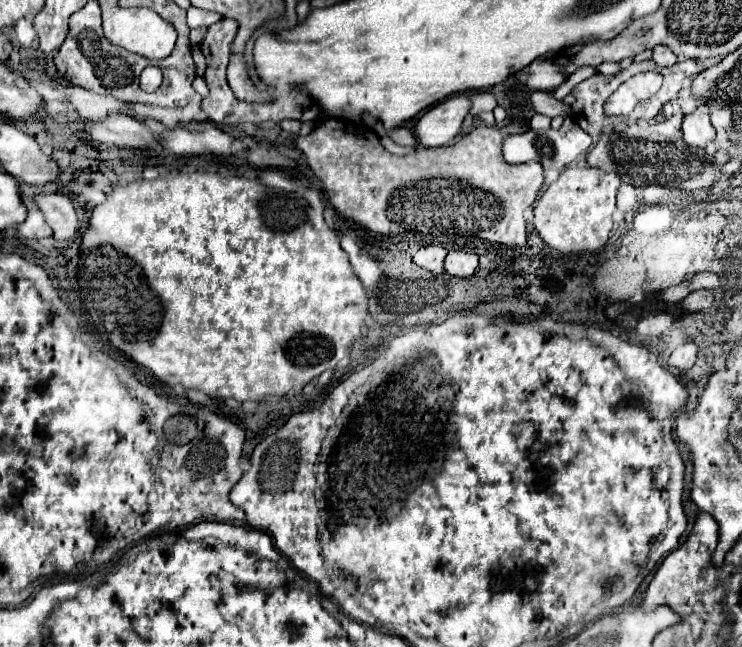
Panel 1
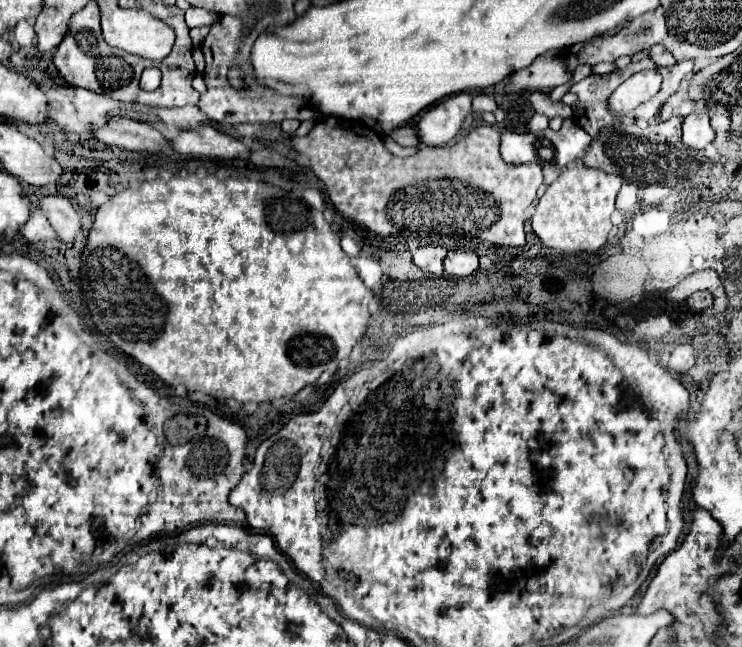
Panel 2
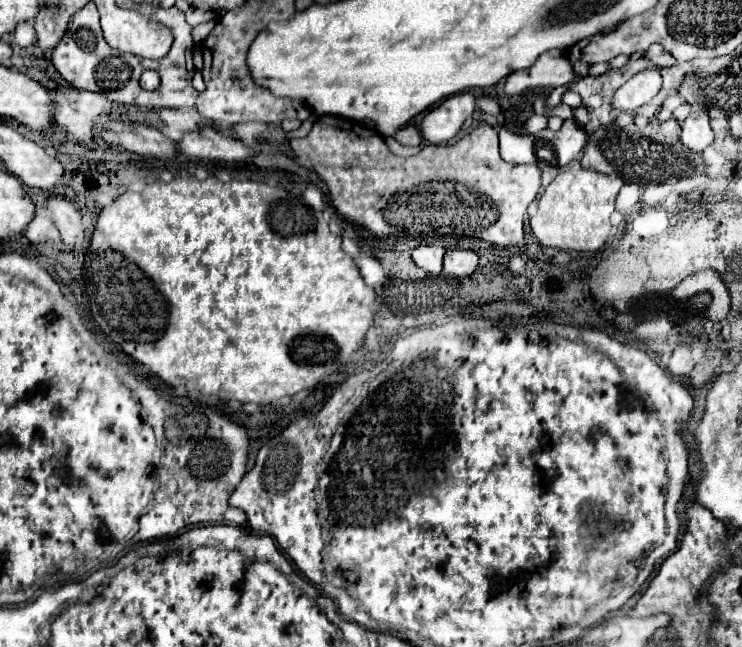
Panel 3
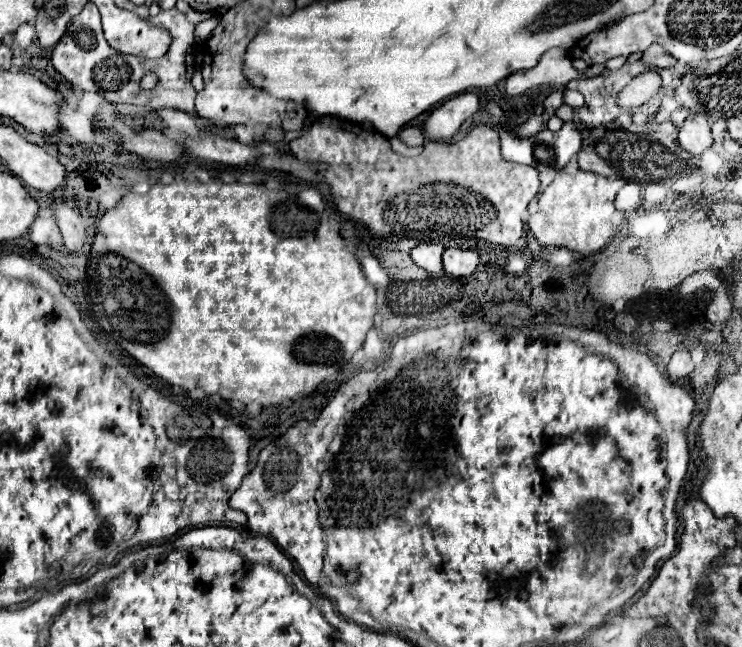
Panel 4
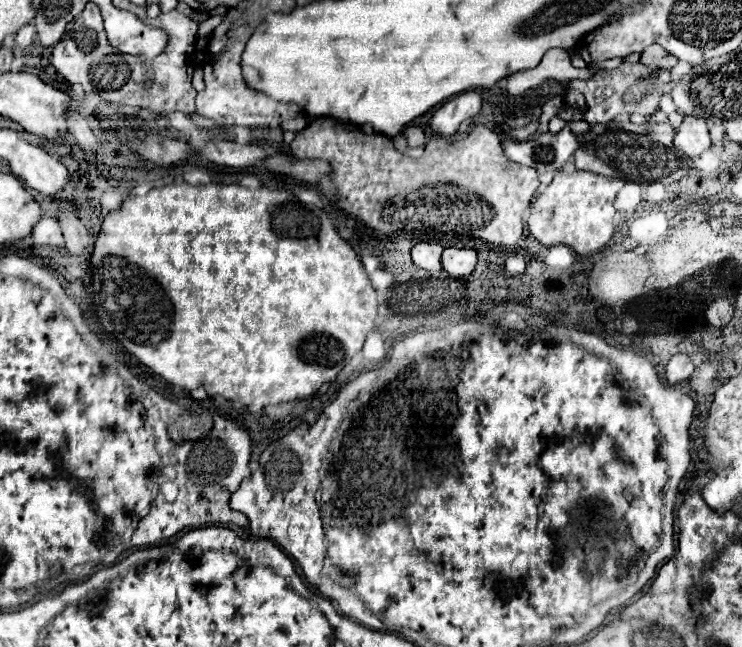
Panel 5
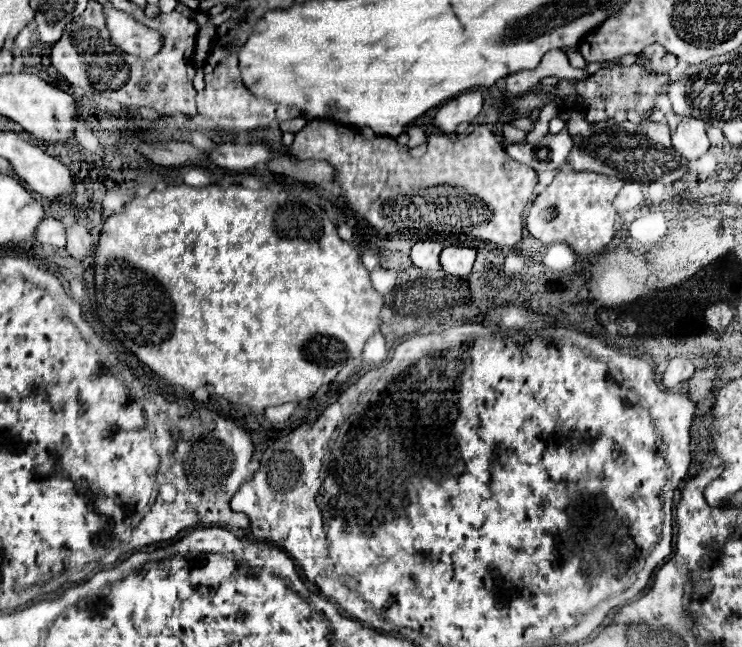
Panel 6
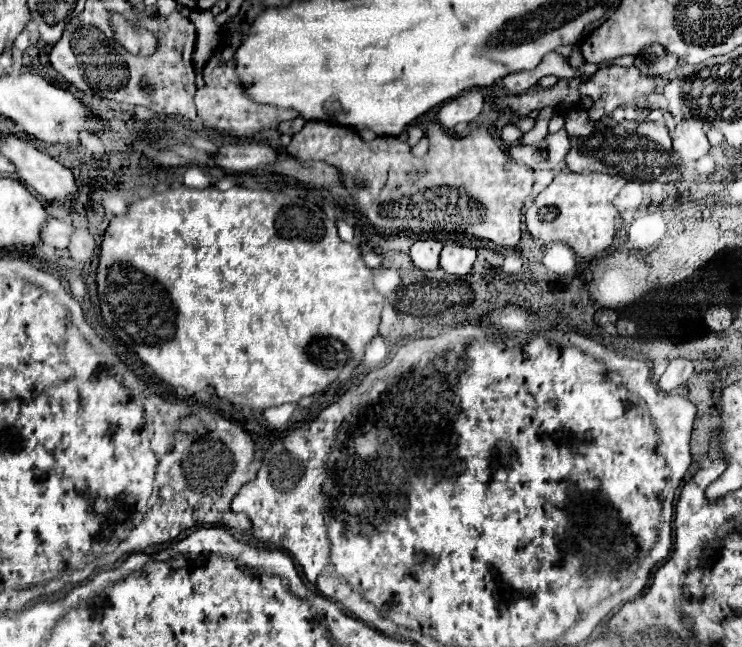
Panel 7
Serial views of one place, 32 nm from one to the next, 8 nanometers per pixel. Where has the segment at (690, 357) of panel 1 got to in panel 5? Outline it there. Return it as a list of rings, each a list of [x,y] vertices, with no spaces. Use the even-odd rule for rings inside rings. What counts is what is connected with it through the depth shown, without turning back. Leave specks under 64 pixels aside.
[[[676,354],[676,356],[670,360],[670,364],[666,366],[666,378],[672,380],[674,384],[678,384],[678,382],[690,378],[692,370],[694,370],[692,360],[690,360],[688,356],[684,356],[684,354]]]

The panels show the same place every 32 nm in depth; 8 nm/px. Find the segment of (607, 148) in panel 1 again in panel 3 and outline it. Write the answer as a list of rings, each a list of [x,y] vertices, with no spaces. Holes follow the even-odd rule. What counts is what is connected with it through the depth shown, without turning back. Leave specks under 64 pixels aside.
[[[668,120],[662,124],[646,124],[646,126],[624,126],[620,128],[618,124],[610,124],[610,126],[600,126],[594,134],[588,134],[588,142],[586,142],[586,150],[582,152],[580,164],[586,170],[596,170],[602,174],[618,174],[624,182],[628,184],[660,184],[666,182],[670,178],[682,178],[682,176],[690,176],[690,170],[700,166],[700,154],[690,152],[688,148],[684,148],[678,140],[680,134],[680,126],[676,120]]]

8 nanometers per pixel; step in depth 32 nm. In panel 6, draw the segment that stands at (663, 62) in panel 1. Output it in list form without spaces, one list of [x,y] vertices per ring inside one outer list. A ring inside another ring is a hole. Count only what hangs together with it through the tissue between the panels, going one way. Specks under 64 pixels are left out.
[[[652,44],[642,50],[638,62],[650,72],[650,74],[668,74],[676,66],[676,56],[662,50],[662,46]]]

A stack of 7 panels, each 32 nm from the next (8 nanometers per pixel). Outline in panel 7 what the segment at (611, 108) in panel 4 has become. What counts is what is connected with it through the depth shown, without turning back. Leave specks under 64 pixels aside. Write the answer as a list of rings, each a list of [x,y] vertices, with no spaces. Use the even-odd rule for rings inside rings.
[[[636,66],[600,68],[588,82],[580,86],[582,96],[590,96],[594,100],[594,106],[588,112],[592,120],[608,116],[612,110],[624,104],[646,106],[646,94],[652,90],[654,78],[642,76]]]

